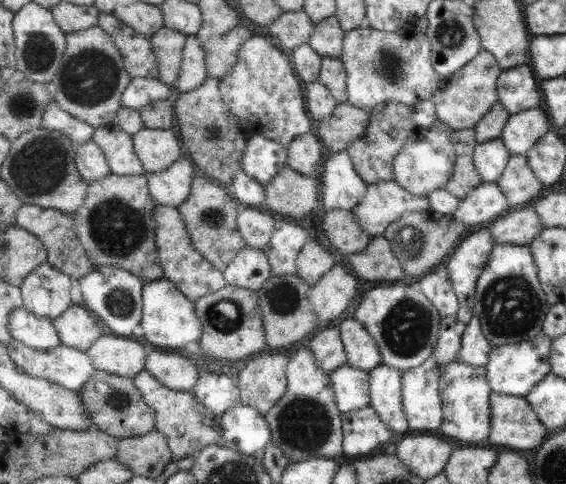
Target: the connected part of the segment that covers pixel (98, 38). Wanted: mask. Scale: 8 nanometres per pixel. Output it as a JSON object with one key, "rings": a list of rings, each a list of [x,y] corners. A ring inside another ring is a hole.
{"rings":[[[98,24],[83,30],[67,33],[65,38],[66,49],[61,66],[48,84],[52,92],[52,98],[57,101],[57,104],[66,113],[78,117],[95,129],[114,123],[117,111],[122,107],[123,91],[127,88],[129,81],[132,80],[124,70],[121,51],[115,46],[107,32],[99,27]]]}

